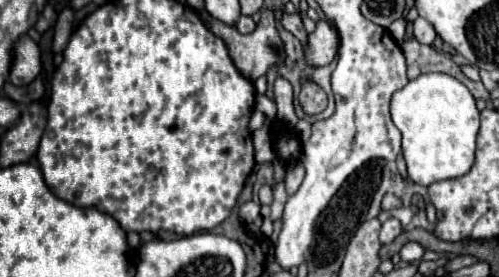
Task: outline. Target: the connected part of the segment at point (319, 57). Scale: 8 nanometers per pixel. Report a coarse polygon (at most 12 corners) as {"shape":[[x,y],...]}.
{"shape":[[318,20],[308,38],[308,64],[330,64],[338,52],[338,30]]}

